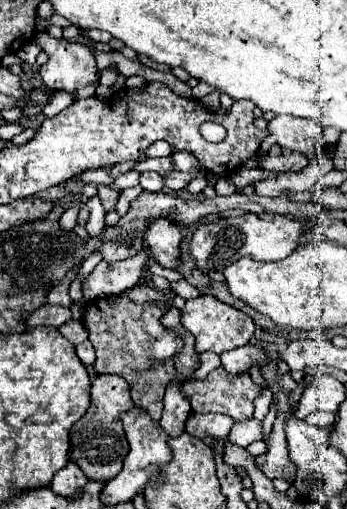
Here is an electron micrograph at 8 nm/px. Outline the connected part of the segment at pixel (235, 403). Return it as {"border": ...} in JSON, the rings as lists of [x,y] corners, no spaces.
{"border":[[[222,366],[216,368],[212,374],[208,374],[208,378],[204,380],[194,380],[194,382],[184,382],[182,388],[184,396],[190,398],[190,404],[194,408],[196,414],[208,414],[208,412],[220,412],[226,416],[236,418],[236,422],[240,420],[248,420],[252,418],[254,412],[254,400],[262,394],[262,386],[254,384],[252,378],[248,374],[242,376],[230,376]]]}

